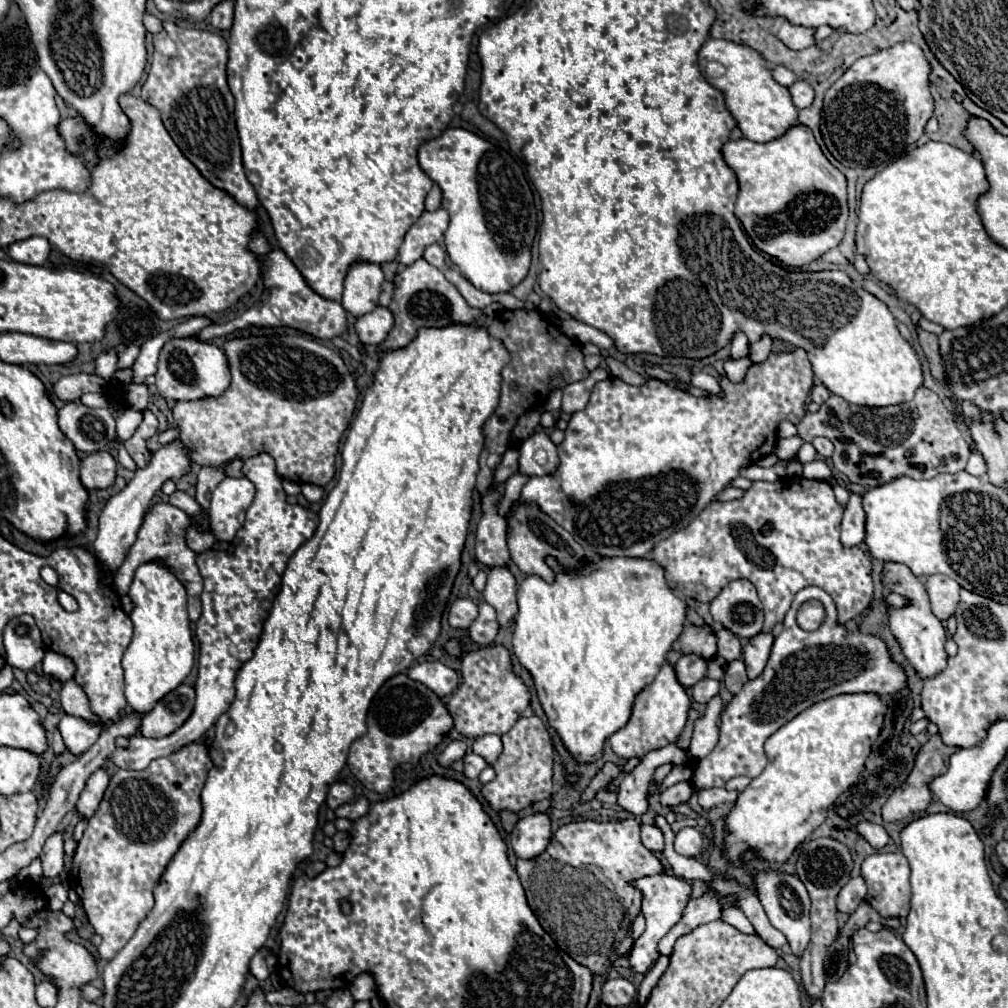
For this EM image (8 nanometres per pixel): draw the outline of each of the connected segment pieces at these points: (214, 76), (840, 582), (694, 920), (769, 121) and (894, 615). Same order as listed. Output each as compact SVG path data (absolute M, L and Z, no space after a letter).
M163 21L163 31L153 35L153 47L155 51L153 51L149 75L141 85L141 99L159 109L171 139L213 187L219 187L221 191L231 195L239 205L257 213L259 201L253 185L247 181L243 171L241 145L239 145L239 135L237 135L235 115L233 115L233 95L227 87L227 75L225 75L227 41L223 39L223 35L215 31L189 29L189 27L175 25L173 21Z
M801 477L799 481L755 481L751 489L745 491L741 499L735 501L713 501L707 505L701 515L687 527L673 533L669 539L663 539L653 549L653 559L665 567L665 577L671 589L681 597L689 597L701 603L713 601L723 587L731 581L749 579L759 593L759 599L765 607L765 625L763 631L771 631L775 623L783 621L793 597L797 591L815 585L823 587L837 603L841 611L839 623L847 623L859 617L873 601L873 579L871 579L871 559L861 547L845 547L839 541L839 523L843 507L837 503L833 489L825 481L809 481Z
M707 891L697 899L689 899L689 907L685 909L681 921L663 937L659 944L658 950L661 955L671 955L673 953L673 945L681 935L691 933L693 929L697 929L703 923L711 923L721 919L721 903L715 891Z
M709 37L705 45L699 51L699 69L705 73L707 61L717 61L725 67L725 73L721 77L709 79L711 85L715 85L725 95L725 103L735 117L739 129L743 131L743 137L757 143L767 143L777 137L783 137L793 125L797 125L799 109L795 107L791 93L787 87L779 85L773 79L771 69L767 67L767 61L761 57L759 51L727 41L727 39L713 39Z
M893 561L883 563L881 583L883 583L885 591L897 593L897 595L901 595L901 597L907 599L907 603L903 607L887 605L889 629L893 631L893 635L897 637L897 641L901 643L901 649L903 649L905 657L909 659L909 663L917 669L917 673L923 679L937 675L937 671L943 671L945 665L947 665L947 653L945 653L945 643L943 643L943 641L947 641L947 631L943 631L941 621L931 613L925 585L921 583L919 577L915 577L911 573L911 569L907 565L893 563Z

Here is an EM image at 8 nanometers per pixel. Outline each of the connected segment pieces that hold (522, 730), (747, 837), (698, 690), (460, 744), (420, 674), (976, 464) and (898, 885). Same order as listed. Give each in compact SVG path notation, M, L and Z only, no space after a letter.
M537 715L517 719L517 723L503 735L503 753L491 767L495 769L497 777L495 781L483 785L483 795L493 809L509 809L517 813L535 801L551 797L553 745L543 721Z
M873 693L861 695L837 695L833 699L825 699L805 709L801 715L785 723L777 729L765 743L765 753L769 757L769 765L763 769L759 777L751 781L747 789L743 789L737 797L733 811L727 815L729 835L725 839L727 857L737 863L741 853L753 847L763 859L783 863L795 851L795 847L805 841L815 827L819 827L827 817L827 807L847 791L863 771L865 759L871 751L871 743L877 739L881 731L881 719L885 715L885 703Z
M709 677L701 679L701 683L697 683L697 685L693 687L693 699L695 699L697 703L709 703L709 699L715 697L717 693L719 693L719 681L709 679Z
M455 739L455 741L451 741L451 743L445 747L445 751L439 755L439 763L441 763L441 765L449 765L449 763L453 763L455 759L461 759L465 753L467 753L467 743L465 743L463 739Z
M421 661L409 667L407 677L413 681L423 683L427 689L431 689L437 697L445 697L449 693L453 693L459 685L459 677L457 673L439 663L439 661Z
M973 449L973 451L971 451L971 457L969 457L969 463L967 463L965 471L967 471L967 473L971 473L971 475L975 475L975 477L983 477L983 475L987 473L985 457L983 457L977 449Z
M901 851L867 857L861 875L869 887L867 901L883 917L907 917L911 899L909 863Z

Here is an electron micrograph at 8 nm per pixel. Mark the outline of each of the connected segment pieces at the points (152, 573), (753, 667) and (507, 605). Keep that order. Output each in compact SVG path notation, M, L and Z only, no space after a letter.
M147 561L135 571L129 597L133 601L129 617L135 633L123 655L125 697L133 711L149 713L163 695L181 685L195 661L195 645L187 617L187 593L171 567L159 561Z
M759 633L755 635L743 649L743 661L747 667L747 677L755 679L763 673L767 659L769 659L769 651L773 645L773 635L771 633Z
M491 567L489 569L483 597L489 605L495 607L497 621L501 627L511 625L513 617L517 613L515 591L517 591L517 581L507 567Z

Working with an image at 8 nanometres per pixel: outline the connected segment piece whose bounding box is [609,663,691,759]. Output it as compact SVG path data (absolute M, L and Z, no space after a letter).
M665 663L661 667L661 671L657 673L657 677L643 691L637 693L631 719L627 721L625 727L621 727L619 731L615 731L609 737L609 745L615 751L615 755L619 755L623 759L641 757L641 755L645 755L645 751L651 751L651 749L663 747L665 743L675 741L685 727L689 709L691 709L691 701L687 697L685 687L679 683L679 679L675 675L675 667Z

